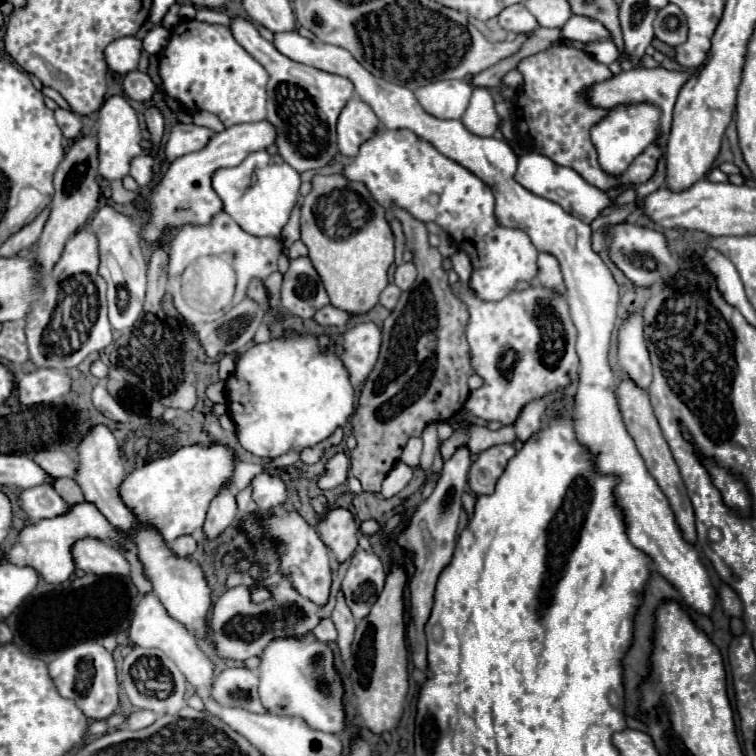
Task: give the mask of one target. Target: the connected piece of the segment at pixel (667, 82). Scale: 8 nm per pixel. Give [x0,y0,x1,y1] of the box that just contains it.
[585,68,689,150]

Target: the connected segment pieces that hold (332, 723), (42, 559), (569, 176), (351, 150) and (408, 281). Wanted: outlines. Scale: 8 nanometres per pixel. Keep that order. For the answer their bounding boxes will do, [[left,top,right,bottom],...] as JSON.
[[259,638,345,734],[5,502,121,584],[515,152,609,224],[337,96,379,156],[395,262,417,290]]

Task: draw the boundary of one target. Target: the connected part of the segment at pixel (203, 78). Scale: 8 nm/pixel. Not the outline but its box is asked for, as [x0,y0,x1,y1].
[159,20,269,128]

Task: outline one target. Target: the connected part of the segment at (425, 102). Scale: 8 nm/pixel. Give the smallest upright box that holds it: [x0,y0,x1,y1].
[415,80,473,120]

